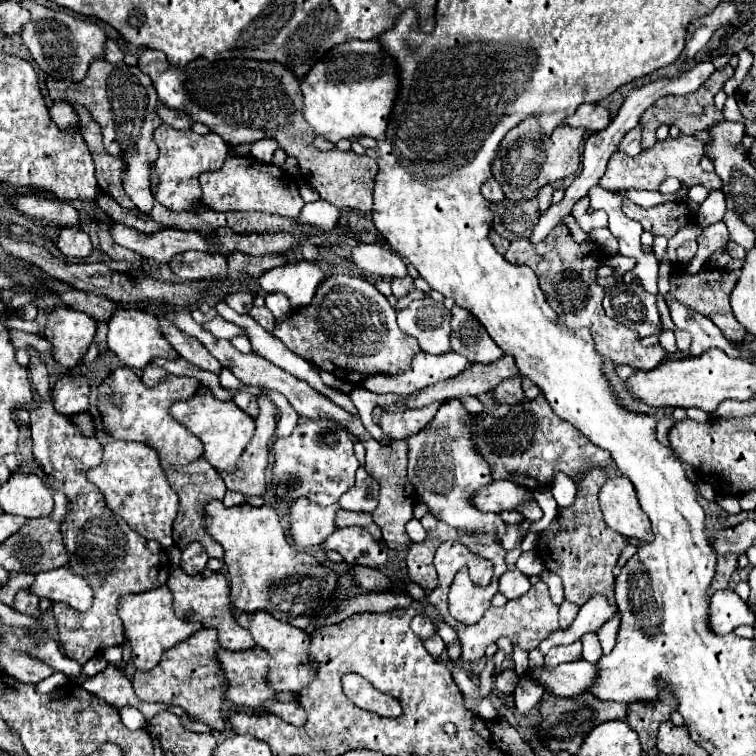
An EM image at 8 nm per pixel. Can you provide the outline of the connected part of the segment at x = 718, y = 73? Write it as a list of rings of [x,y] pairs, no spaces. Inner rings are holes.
[[[724,65],[720,69],[716,69],[694,93],[688,93],[688,95],[682,95],[682,97],[674,97],[674,95],[666,95],[666,97],[660,97],[658,103],[654,103],[650,109],[646,109],[646,113],[642,115],[640,123],[644,127],[644,133],[642,133],[642,149],[648,149],[654,145],[654,137],[656,137],[656,129],[658,125],[666,123],[666,125],[676,125],[684,135],[692,135],[694,131],[700,131],[700,129],[708,129],[710,125],[714,125],[716,121],[722,121],[722,111],[718,111],[714,107],[714,95],[722,89],[722,85],[726,83],[726,79],[730,79],[734,75],[734,69],[730,65]]]

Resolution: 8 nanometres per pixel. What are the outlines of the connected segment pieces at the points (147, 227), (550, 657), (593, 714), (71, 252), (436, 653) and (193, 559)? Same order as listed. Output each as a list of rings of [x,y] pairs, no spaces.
[[[98,193],[96,197],[98,205],[102,211],[108,213],[108,217],[114,221],[114,223],[122,223],[122,225],[128,225],[128,227],[136,227],[140,231],[148,231],[148,233],[156,233],[160,231],[162,227],[166,225],[160,225],[156,221],[152,221],[150,217],[144,217],[144,213],[136,213],[136,209],[124,209],[120,207],[110,195],[106,193]]]
[[[574,641],[570,645],[558,645],[558,647],[550,649],[546,653],[546,665],[554,667],[554,665],[560,665],[560,663],[566,663],[566,661],[574,661],[578,657],[582,657],[582,643]]]
[[[544,693],[544,699],[540,703],[542,723],[538,725],[538,735],[548,751],[552,753],[568,751],[570,755],[574,755],[580,749],[584,737],[596,725],[612,721],[612,719],[624,719],[624,709],[626,705],[618,705],[614,701],[600,701],[592,697],[590,693],[582,693],[576,697],[552,697],[550,693]]]
[[[64,227],[60,231],[56,247],[64,257],[70,257],[70,259],[84,259],[92,251],[88,233],[80,231],[80,229],[68,229],[68,227]]]
[[[434,635],[432,639],[424,641],[424,647],[432,657],[440,657],[440,653],[444,651],[444,641],[440,639],[440,635]]]
[[[190,543],[184,551],[182,551],[182,557],[180,557],[180,567],[188,573],[188,575],[194,575],[194,573],[200,573],[206,563],[208,563],[208,553],[206,549],[200,545],[200,543]]]

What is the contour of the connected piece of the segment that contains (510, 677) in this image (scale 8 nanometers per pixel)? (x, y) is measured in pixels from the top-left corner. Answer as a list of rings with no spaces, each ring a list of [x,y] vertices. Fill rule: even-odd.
[[[507,669],[498,674],[496,680],[499,681],[499,685],[496,685],[498,690],[511,694],[519,682],[519,677],[513,669]]]

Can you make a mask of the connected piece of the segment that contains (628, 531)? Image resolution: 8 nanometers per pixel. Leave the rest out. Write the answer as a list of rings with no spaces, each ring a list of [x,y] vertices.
[[[610,477],[602,485],[598,499],[604,521],[612,531],[646,543],[654,541],[648,515],[640,509],[636,489],[628,477]]]

